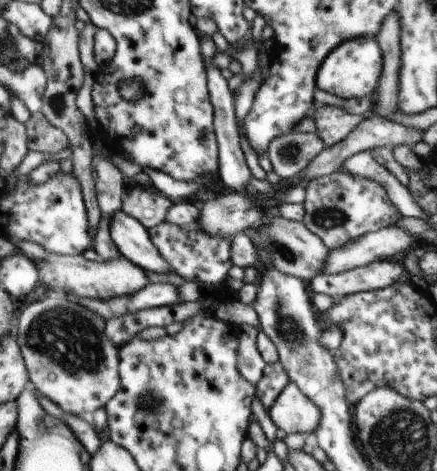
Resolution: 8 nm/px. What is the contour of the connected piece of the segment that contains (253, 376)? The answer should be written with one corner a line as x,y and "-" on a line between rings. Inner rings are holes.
245,324
244,334
240,336
239,372
248,381
252,381
252,384
260,382
266,366
257,349
257,334
259,331
259,329

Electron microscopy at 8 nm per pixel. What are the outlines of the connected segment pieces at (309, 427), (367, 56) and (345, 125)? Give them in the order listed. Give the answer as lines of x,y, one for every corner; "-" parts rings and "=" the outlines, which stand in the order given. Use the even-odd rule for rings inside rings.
288,383
267,412
277,428
287,434
315,433
322,416
320,408
294,383
=
352,38
352,40
342,42
326,56
326,60
318,69
316,86
340,98
373,98
382,68
382,49
378,41
375,38
=
320,106
313,111
316,136
324,142
324,148
332,148
342,142
364,120
363,116
348,114
335,106

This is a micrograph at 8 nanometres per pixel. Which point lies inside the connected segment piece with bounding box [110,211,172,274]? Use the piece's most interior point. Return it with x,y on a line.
131,237

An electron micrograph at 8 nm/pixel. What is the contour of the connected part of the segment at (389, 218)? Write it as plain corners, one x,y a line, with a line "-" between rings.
347,170
316,177
309,181
305,191
305,214
302,221
329,250
344,246
348,240
395,225
402,217
382,184
352,176

